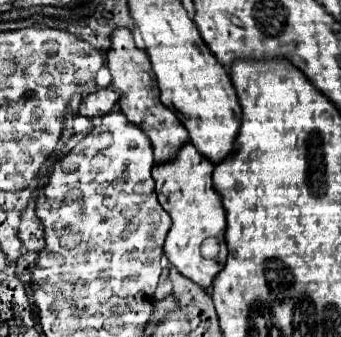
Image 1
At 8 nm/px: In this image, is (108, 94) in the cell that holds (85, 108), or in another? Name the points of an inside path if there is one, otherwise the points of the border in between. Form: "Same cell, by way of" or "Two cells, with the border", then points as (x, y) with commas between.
Same cell, by way of (85, 111)

